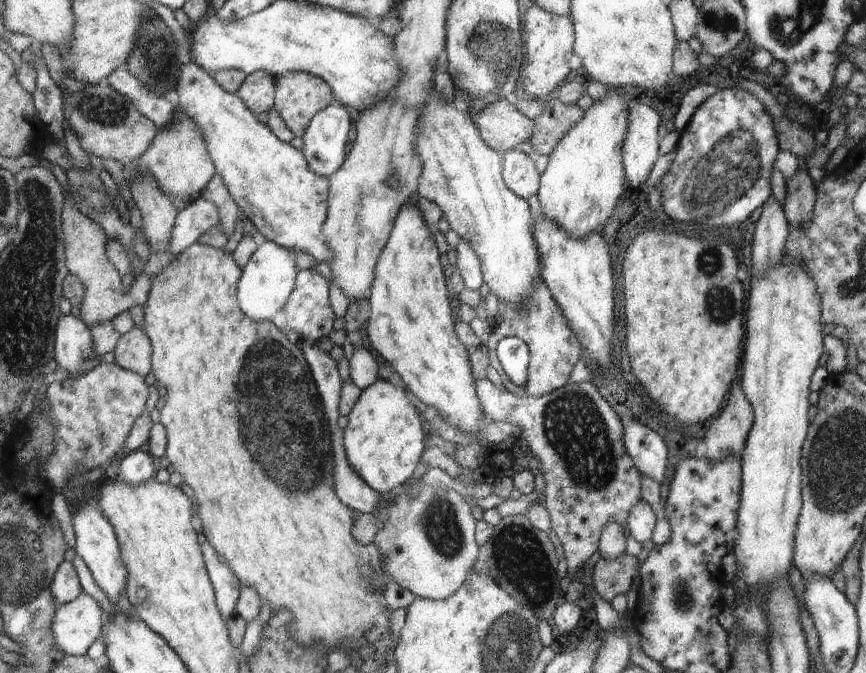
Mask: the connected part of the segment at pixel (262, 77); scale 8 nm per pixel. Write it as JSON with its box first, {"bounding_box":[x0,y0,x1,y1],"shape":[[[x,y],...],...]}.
{"bounding_box":[236,71,275,115],"shape":[[[255,71],[247,75],[236,94],[258,115],[274,106],[275,89],[275,77],[266,71]]]}

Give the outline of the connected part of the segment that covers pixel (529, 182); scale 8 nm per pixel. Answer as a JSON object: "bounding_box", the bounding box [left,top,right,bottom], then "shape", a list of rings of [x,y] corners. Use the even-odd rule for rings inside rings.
{"bounding_box":[503,150,540,199],"shape":[[[507,150],[503,157],[503,181],[523,199],[537,194],[540,175],[534,164],[535,157],[522,151]]]}

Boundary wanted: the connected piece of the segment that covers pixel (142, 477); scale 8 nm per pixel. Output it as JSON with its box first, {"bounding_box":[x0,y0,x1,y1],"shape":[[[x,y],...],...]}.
{"bounding_box":[106,450,154,485],"shape":[[[146,450],[128,452],[120,461],[109,464],[106,476],[137,485],[154,479],[154,460]]]}

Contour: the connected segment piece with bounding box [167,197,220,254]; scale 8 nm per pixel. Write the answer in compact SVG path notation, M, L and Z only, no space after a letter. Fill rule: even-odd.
M202 197L194 199L177 212L167 250L172 254L181 253L216 225L220 225L217 206Z

